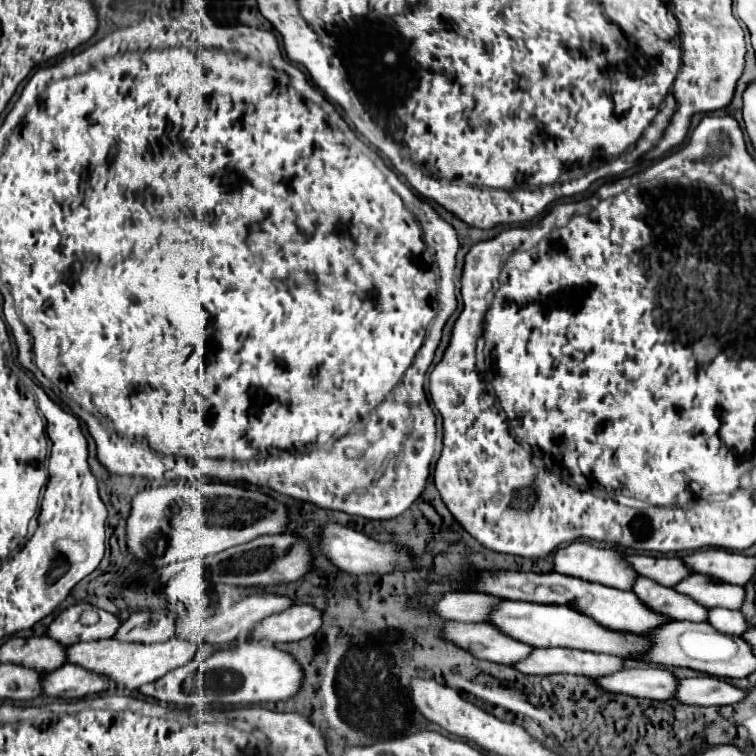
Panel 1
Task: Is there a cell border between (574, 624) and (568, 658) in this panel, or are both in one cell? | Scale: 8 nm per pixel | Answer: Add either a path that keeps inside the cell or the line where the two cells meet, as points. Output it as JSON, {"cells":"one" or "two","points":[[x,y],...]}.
{"cells":"two","points":[[534,648],[562,647],[580,649],[592,651],[593,653],[616,655],[623,660]]}

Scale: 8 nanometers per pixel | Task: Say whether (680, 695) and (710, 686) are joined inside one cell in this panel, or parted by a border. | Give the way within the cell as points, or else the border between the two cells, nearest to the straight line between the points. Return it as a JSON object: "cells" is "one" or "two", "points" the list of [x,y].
{"cells":"one","points":[[695,689]]}

